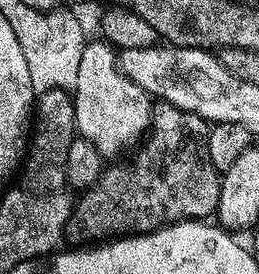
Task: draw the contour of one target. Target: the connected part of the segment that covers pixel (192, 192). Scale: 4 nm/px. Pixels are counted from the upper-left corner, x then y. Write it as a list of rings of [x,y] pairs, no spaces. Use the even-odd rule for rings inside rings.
[[[157,101],[152,108],[152,125],[143,141],[135,147],[132,162],[113,161],[100,174],[100,179],[79,195],[64,229],[65,239],[72,244],[96,244],[117,236],[147,234],[173,222],[211,219],[218,208],[222,174],[210,160],[209,129],[209,123],[197,114],[186,112],[169,102]]]

